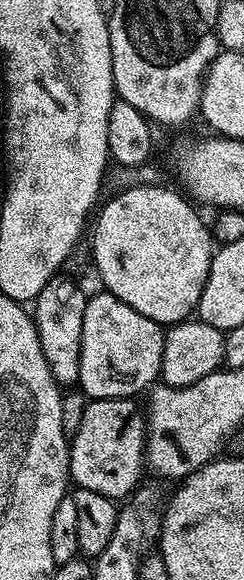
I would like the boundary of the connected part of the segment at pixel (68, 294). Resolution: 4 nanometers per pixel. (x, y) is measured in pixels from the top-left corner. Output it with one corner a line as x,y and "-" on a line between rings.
57,275
42,287
34,302
34,320
38,331
38,343
42,343
42,355
61,386
72,387
80,379
80,356
82,355
82,319
86,315
88,297
72,277

